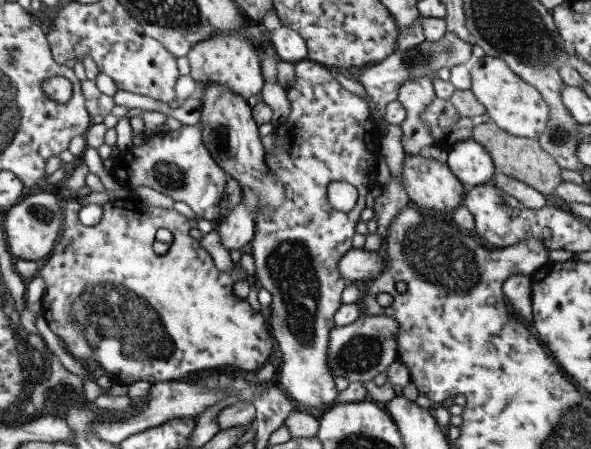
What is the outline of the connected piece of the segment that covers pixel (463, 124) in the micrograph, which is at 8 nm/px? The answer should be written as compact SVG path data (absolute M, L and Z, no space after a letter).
M434 97L426 112L420 115L430 135L434 137L434 147L450 153L452 147L460 141L472 138L473 125L471 118L462 118L453 104Z

